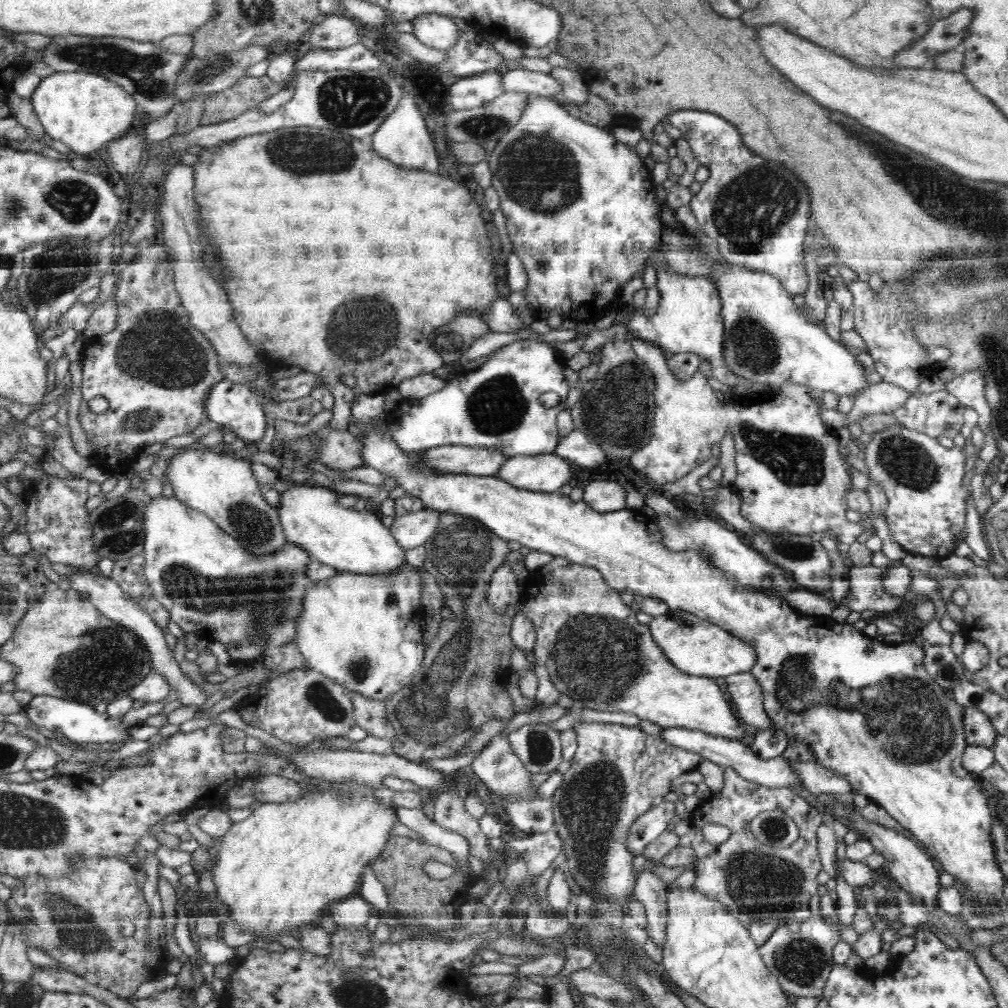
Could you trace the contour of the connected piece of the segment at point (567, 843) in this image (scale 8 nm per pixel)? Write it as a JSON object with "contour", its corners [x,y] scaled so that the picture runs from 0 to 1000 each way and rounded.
{"contour":[[[575,716],[569,720],[573,724],[573,742],[567,760],[559,768],[558,778],[547,792],[550,822],[560,834],[563,861],[567,872],[581,883],[589,883],[602,895],[623,896],[629,889],[630,873],[627,860],[628,847],[621,839],[623,824],[630,813],[647,802],[651,790],[658,791],[664,786],[669,772],[680,766],[688,765],[699,753],[688,745],[678,744],[663,738],[653,729],[639,727],[634,720],[623,721],[615,718],[591,718]]]}

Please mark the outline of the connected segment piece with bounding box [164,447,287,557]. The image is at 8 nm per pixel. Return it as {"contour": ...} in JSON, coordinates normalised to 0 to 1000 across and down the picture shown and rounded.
{"contour":[[[220,444],[183,445],[171,452],[163,468],[177,497],[200,507],[224,530],[244,543],[252,553],[275,549],[284,542],[284,531],[272,503],[260,493],[258,479],[252,474],[248,457],[234,455]]]}

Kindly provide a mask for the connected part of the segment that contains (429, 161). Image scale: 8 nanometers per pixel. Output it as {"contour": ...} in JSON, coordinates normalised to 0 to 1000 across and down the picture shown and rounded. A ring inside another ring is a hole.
{"contour":[[[401,91],[399,100],[395,101],[394,108],[375,127],[376,129],[368,136],[371,150],[376,155],[399,166],[399,168],[421,170],[421,172],[428,173],[435,172],[437,161],[435,152],[433,152],[427,132],[425,132],[421,116],[414,108],[408,95]]]}

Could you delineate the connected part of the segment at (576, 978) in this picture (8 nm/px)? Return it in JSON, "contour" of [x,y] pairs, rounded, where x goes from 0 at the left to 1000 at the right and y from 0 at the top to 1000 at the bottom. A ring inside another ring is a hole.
{"contour":[[[579,960],[568,963],[563,968],[564,976],[570,978],[575,986],[581,985],[604,993],[605,991],[626,991],[626,980],[616,976],[616,973],[610,972],[605,968],[591,966],[585,961]]]}

